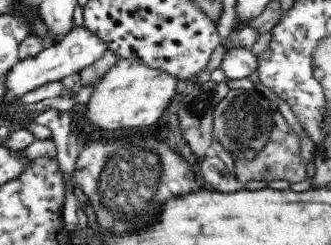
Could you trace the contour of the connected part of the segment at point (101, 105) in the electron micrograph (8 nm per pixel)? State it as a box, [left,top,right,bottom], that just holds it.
[84,59,181,130]

